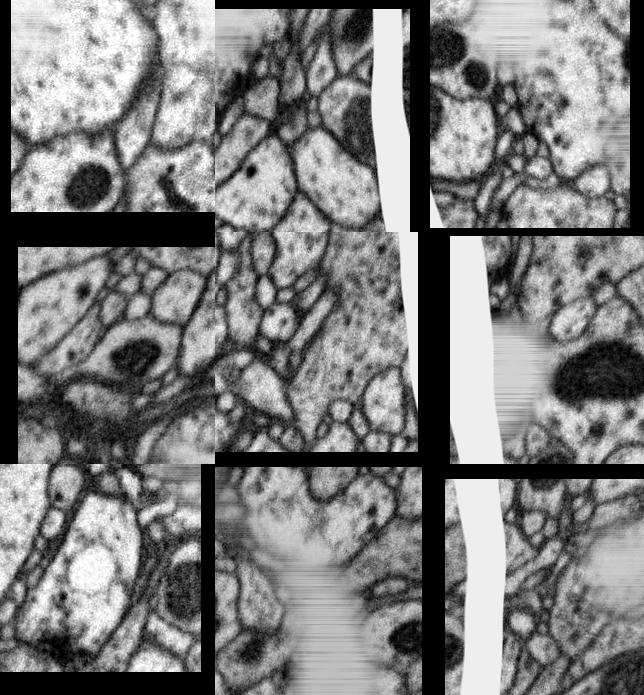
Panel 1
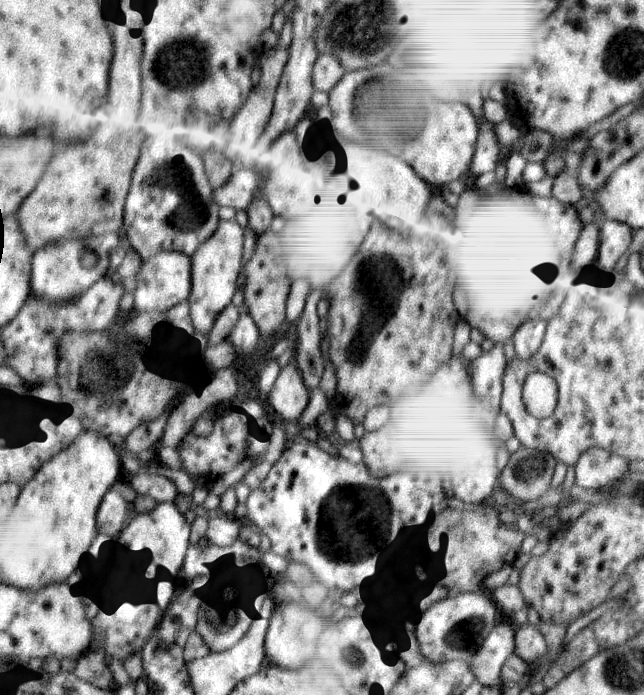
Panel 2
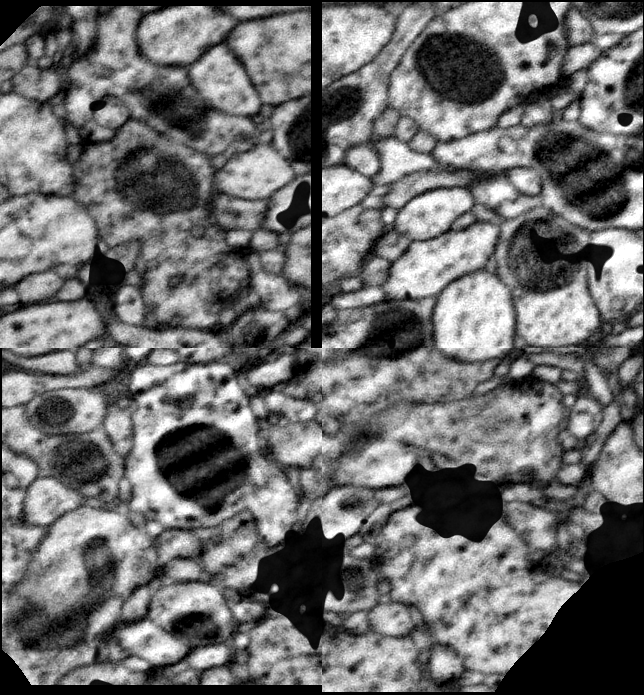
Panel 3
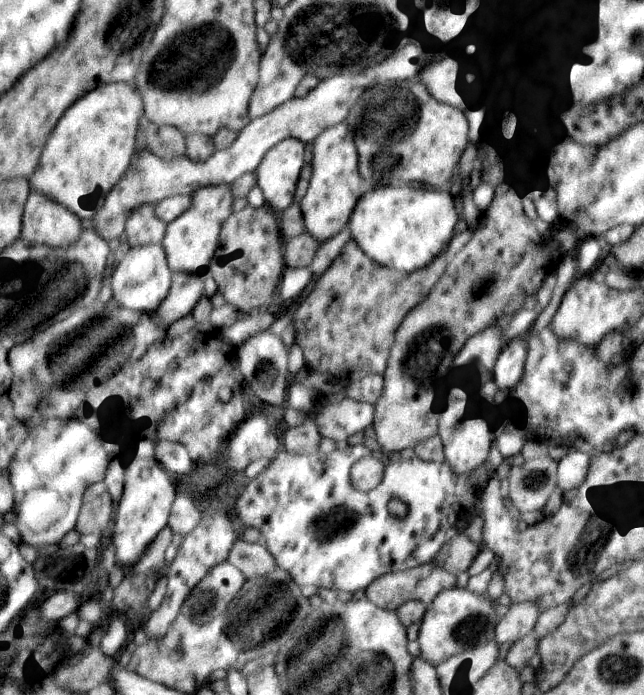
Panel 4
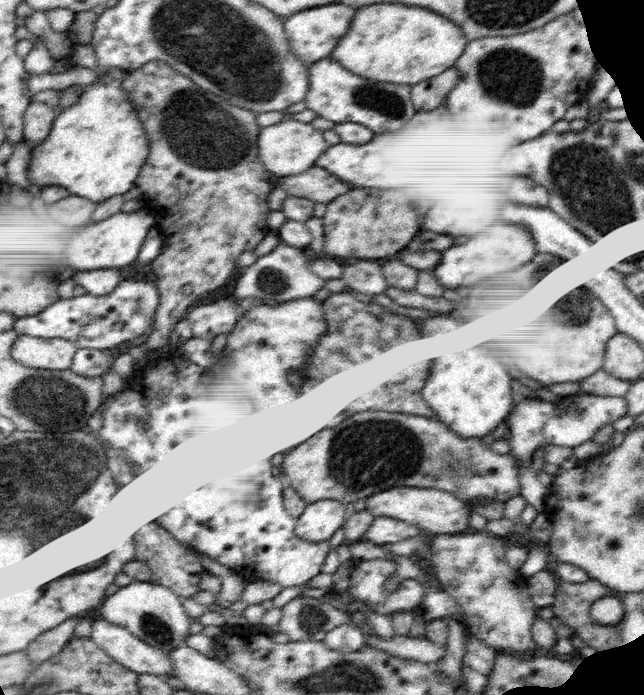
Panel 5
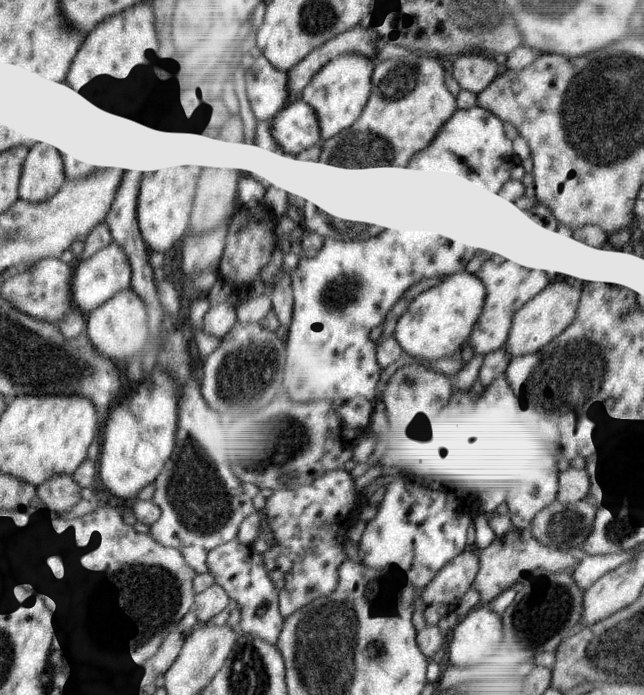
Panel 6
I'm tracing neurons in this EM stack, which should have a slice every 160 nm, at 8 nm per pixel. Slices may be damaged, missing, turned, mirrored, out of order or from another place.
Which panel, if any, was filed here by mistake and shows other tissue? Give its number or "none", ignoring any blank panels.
none

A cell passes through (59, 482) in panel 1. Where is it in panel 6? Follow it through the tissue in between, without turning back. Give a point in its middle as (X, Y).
(60, 493)

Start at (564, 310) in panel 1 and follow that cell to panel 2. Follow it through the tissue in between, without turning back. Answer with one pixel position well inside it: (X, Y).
(528, 339)

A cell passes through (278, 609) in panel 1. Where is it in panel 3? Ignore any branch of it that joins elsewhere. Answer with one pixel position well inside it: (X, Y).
(47, 501)

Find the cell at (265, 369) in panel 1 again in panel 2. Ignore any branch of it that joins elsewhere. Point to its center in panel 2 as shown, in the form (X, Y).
(288, 395)

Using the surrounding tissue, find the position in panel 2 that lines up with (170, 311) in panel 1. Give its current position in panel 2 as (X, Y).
(175, 298)

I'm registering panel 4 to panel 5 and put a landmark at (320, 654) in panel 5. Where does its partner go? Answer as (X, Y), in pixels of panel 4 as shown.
(578, 495)

